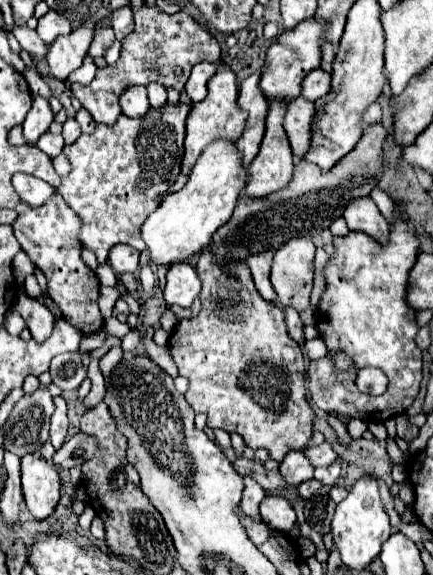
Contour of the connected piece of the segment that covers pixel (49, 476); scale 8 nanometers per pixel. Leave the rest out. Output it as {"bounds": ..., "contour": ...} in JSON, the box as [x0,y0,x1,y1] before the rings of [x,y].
{"bounds":[22,454,60,520],"contour":[[[38,454],[22,456],[22,494],[34,518],[42,520],[50,516],[60,500],[56,466]]]}

